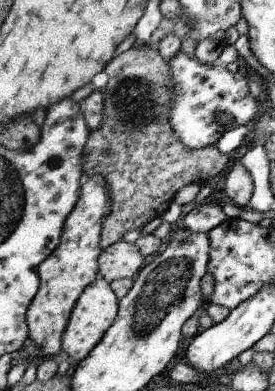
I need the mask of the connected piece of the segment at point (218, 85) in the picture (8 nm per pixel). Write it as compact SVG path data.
M181 51L169 62L172 86L172 105L169 119L174 134L191 149L216 144L227 131L217 122L217 113L228 113L239 125L249 125L258 111L257 100L249 92L245 71L234 74L227 68L201 63L195 56L188 57Z

